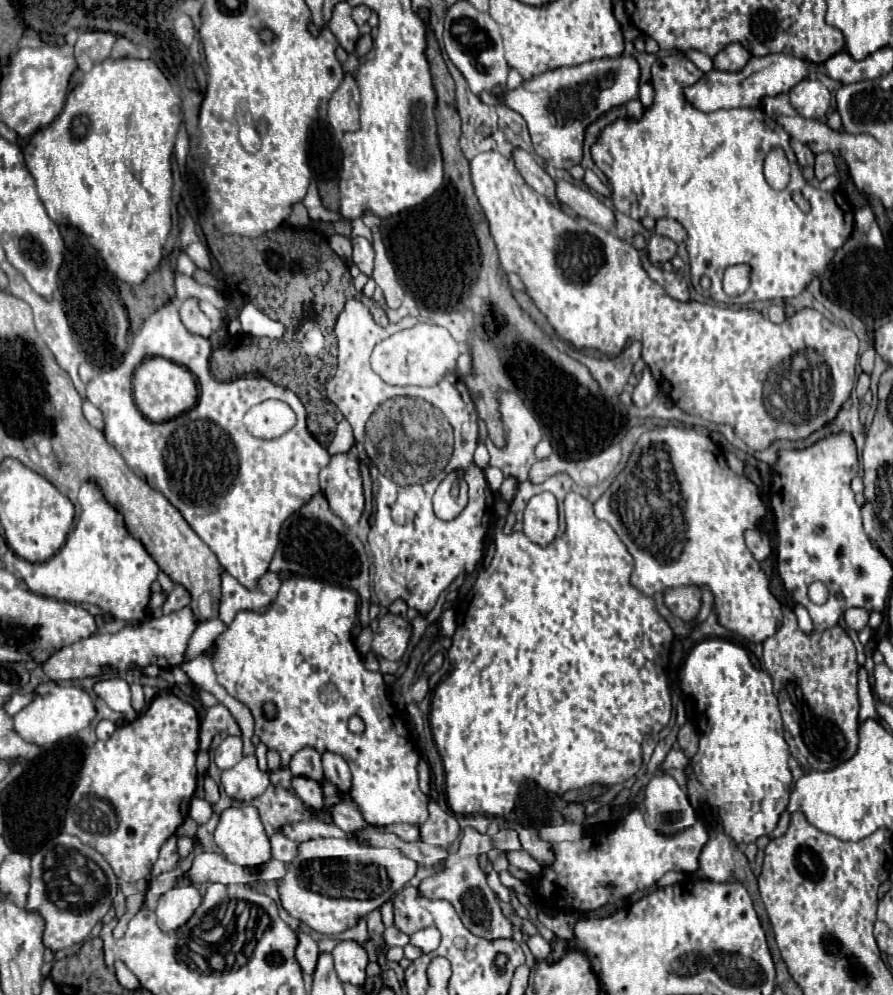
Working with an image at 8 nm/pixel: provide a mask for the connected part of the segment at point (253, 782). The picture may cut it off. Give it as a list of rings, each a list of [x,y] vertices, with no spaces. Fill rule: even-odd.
[[[248,755],[234,767],[222,771],[222,785],[230,797],[250,801],[266,791],[270,785],[270,775],[258,767],[256,755]]]

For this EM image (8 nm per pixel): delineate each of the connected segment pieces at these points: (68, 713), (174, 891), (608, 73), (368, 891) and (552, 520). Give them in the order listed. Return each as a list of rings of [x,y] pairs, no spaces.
[[[46,681],[36,689],[34,701],[14,715],[14,729],[24,741],[44,747],[68,735],[78,733],[80,729],[88,727],[94,717],[96,717],[96,703],[88,691],[84,691],[82,687],[74,687],[74,685],[62,687],[54,681]]]
[[[176,885],[158,899],[155,915],[158,915],[158,927],[162,931],[176,931],[182,927],[200,907],[202,897],[194,885]]]
[[[610,57],[610,59],[596,59],[588,61],[576,67],[560,67],[548,73],[542,73],[530,81],[524,81],[518,89],[510,91],[506,87],[496,87],[494,95],[506,95],[504,105],[518,111],[526,123],[528,131],[534,143],[534,151],[550,165],[558,169],[570,169],[572,165],[578,165],[582,161],[582,141],[584,141],[584,129],[592,121],[596,121],[602,113],[606,113],[610,107],[624,105],[630,99],[638,97],[638,79],[640,79],[640,69],[634,57]]]
[[[312,839],[298,845],[298,857],[288,863],[288,873],[280,883],[282,907],[298,921],[322,935],[336,935],[356,925],[366,913],[380,909],[382,903],[392,899],[414,875],[416,863],[402,855],[398,849],[378,849],[360,845],[346,839]]]
[[[552,493],[534,495],[523,512],[523,532],[530,541],[548,545],[558,533],[558,505]]]

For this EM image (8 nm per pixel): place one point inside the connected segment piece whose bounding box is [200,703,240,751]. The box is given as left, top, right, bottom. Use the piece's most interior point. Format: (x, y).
(217, 719)

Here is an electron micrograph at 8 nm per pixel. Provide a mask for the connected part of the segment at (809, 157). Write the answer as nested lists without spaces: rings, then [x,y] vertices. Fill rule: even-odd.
[[[792,141],[792,149],[796,153],[800,167],[812,167],[814,165],[814,153],[806,145],[802,145],[800,141]]]

